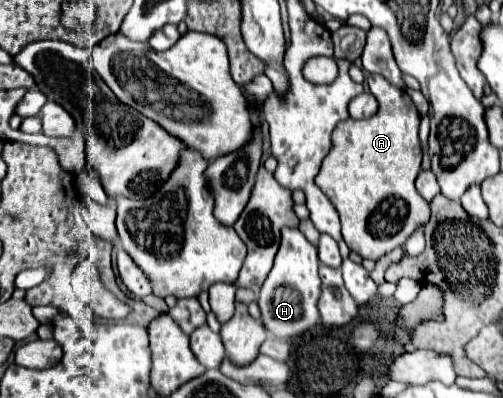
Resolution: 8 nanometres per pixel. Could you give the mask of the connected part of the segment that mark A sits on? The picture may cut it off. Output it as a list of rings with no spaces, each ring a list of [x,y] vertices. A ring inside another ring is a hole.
[[[370,75],[367,83],[380,103],[378,113],[364,121],[338,123],[332,135],[332,149],[322,161],[316,185],[336,207],[350,251],[362,259],[378,261],[430,221],[430,205],[414,187],[422,162],[418,109],[406,89],[390,85],[382,75]]]

